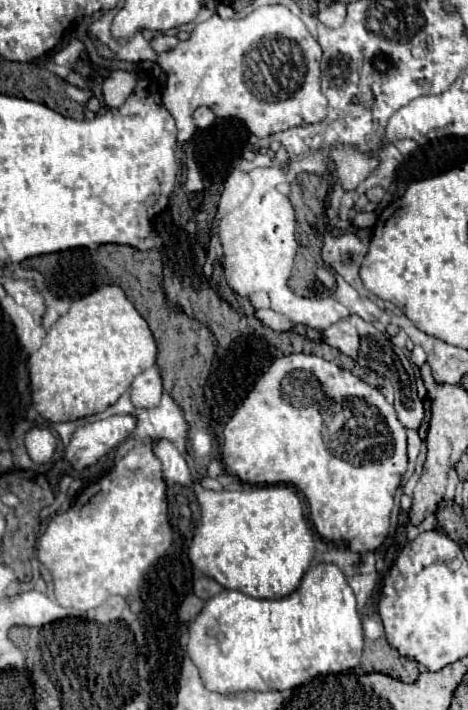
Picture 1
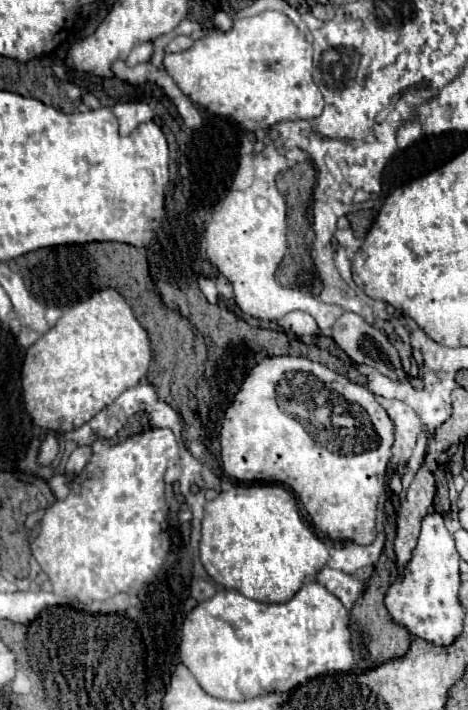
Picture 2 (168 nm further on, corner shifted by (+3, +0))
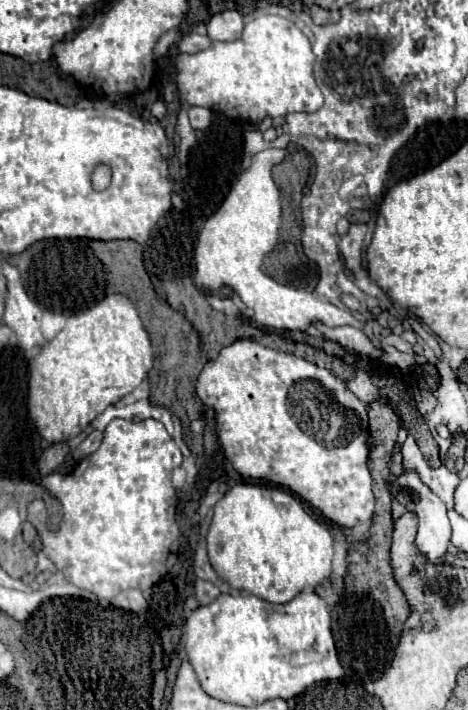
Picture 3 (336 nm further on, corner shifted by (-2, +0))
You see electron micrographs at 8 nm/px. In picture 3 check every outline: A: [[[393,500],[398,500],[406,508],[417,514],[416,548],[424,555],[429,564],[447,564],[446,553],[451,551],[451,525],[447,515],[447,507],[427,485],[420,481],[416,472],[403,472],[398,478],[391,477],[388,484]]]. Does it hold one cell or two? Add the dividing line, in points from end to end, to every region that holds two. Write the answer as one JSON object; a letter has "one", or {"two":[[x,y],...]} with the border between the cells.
{"A":"one"}

